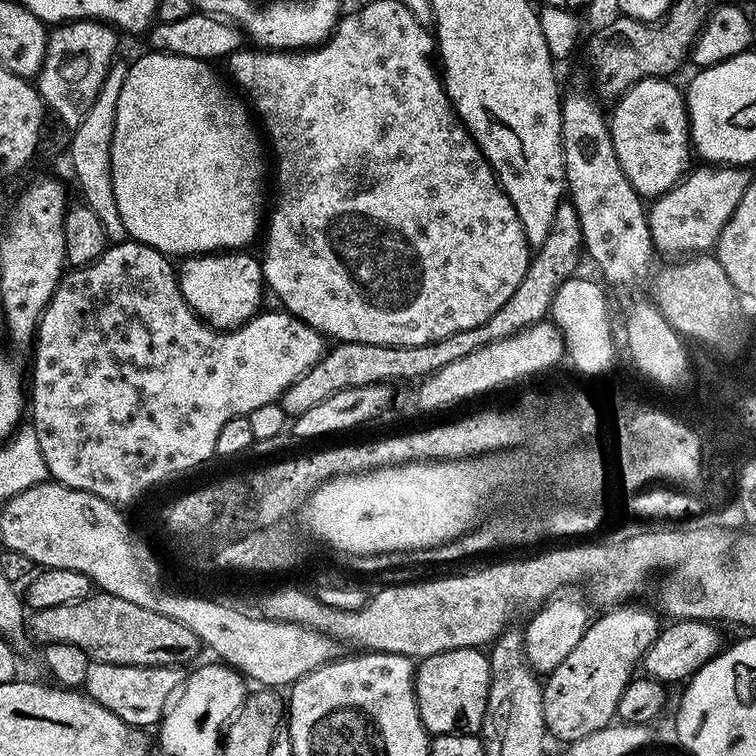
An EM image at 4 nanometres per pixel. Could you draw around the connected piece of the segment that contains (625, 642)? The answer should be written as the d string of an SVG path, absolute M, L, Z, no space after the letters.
M628 602L623 606L612 606L607 609L605 616L591 621L581 641L574 646L574 650L563 658L561 664L552 672L547 673L543 681L544 690L544 727L563 742L581 740L598 730L609 727L617 719L620 699L624 687L628 685L632 667L639 665L644 659L644 653L656 641L660 633L662 620L655 616L648 608L635 608L635 603Z

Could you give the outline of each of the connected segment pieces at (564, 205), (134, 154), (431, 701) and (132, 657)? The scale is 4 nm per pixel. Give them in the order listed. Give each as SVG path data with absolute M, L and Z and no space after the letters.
M562 202L554 214L554 222L546 234L546 238L535 249L528 261L528 269L518 286L516 293L496 311L482 326L462 330L453 336L442 338L438 342L426 342L426 346L386 346L358 342L357 344L337 343L336 348L329 347L320 361L308 369L303 376L297 378L282 397L282 405L288 414L299 414L310 410L318 402L333 396L343 388L361 388L367 384L393 382L392 380L410 380L432 375L442 366L464 358L476 348L481 348L491 340L499 340L509 332L517 331L529 322L540 322L549 315L552 307L552 296L556 287L563 280L577 275L582 257L584 240L579 226L578 214L570 202Z
M152 50L149 56L140 56L131 65L127 65L126 71L124 73L124 81L120 87L120 93L116 99L116 113L114 114L114 124L112 126L112 141L110 142L110 174L112 175L112 189L114 190L114 202L118 206L118 215L120 215L120 227L131 239L136 240L139 244L145 244L151 248L157 248L158 251L163 252L165 256L169 258L187 258L189 256L198 256L201 254L207 254L210 252L219 252L221 250L240 250L248 244L256 236L256 231L261 231L262 228L262 212L260 216L260 195L264 192L264 152L266 156L266 148L262 143L261 133L258 131L257 125L254 123L253 117L250 115L248 117L248 112L244 109L245 101L243 99L235 100L234 97L228 93L228 88L223 84L222 81L216 77L216 72L212 69L213 65L206 60L195 60L189 56L177 56L171 52L165 52L163 50Z
M459 648L446 650L442 654L430 654L415 665L414 671L416 705L424 729L433 737L442 736L446 732L479 733L492 681L491 659L481 649Z
M101 590L68 604L33 611L30 632L43 642L78 646L96 662L139 668L185 666L202 650L201 638L190 626Z

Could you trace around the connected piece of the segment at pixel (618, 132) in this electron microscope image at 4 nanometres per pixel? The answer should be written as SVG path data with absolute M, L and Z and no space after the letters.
M648 77L639 80L619 100L613 114L610 114L610 134L618 162L634 190L646 200L653 200L666 193L680 182L686 172L684 152L690 144L687 103L683 94L665 77Z

